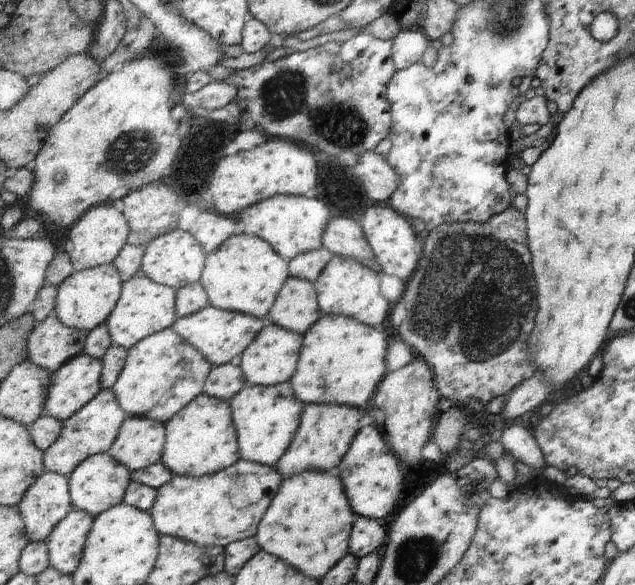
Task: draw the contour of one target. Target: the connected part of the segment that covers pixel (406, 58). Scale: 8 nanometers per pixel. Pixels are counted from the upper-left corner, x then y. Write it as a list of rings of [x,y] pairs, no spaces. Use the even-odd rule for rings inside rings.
[[[422,29],[402,31],[394,40],[396,70],[401,71],[420,63],[430,45],[431,40]]]

